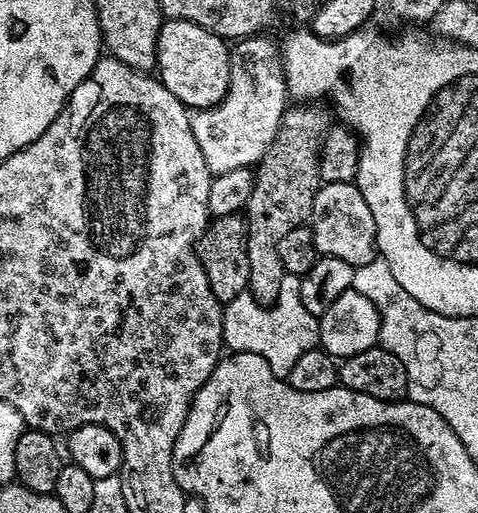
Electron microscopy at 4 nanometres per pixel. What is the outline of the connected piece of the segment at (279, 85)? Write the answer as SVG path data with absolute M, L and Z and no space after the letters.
M263 34L248 36L231 48L229 90L225 98L211 108L196 108L189 115L193 138L197 138L197 146L201 146L201 155L212 177L258 165L259 159L269 150L281 126L283 113L289 107L280 45L265 37Z

